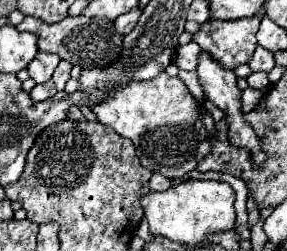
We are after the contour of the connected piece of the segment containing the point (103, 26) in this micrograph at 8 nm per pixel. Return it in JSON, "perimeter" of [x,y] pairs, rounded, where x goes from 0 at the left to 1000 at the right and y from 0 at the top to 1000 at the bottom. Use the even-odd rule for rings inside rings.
{"perimeter":[[[87,68],[66,100],[59,124],[101,124],[122,131],[136,147],[136,203],[157,211],[199,211],[213,235],[240,243],[247,259],[282,259],[289,275],[366,275],[380,259],[394,259],[429,195],[429,147],[422,131],[401,124],[394,84],[380,76],[345,76],[345,68],[226,68],[206,92],[164,100],[136,76],[108,76]]]}

